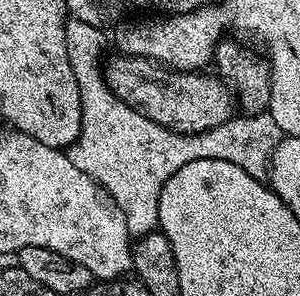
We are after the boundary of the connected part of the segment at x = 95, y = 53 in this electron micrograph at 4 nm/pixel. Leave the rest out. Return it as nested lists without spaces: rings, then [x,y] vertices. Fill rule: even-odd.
[[[70,17],[66,23],[68,63],[72,63],[72,75],[76,75],[76,83],[80,87],[80,107],[82,108],[80,135],[77,141],[69,146],[68,152],[72,163],[76,163],[76,167],[80,167],[84,175],[98,182],[108,194],[109,200],[118,206],[126,217],[131,238],[140,238],[145,233],[155,232],[159,228],[160,191],[164,183],[168,183],[168,179],[172,179],[172,175],[176,175],[176,171],[184,167],[184,163],[192,163],[196,159],[224,159],[228,163],[236,163],[236,167],[246,169],[248,175],[255,177],[257,181],[267,180],[270,160],[284,136],[270,112],[235,115],[226,124],[203,133],[174,133],[170,129],[160,127],[140,111],[128,107],[107,87],[104,56],[102,57],[102,52],[106,49],[106,33],[107,30],[103,26],[84,23],[75,17]]]

